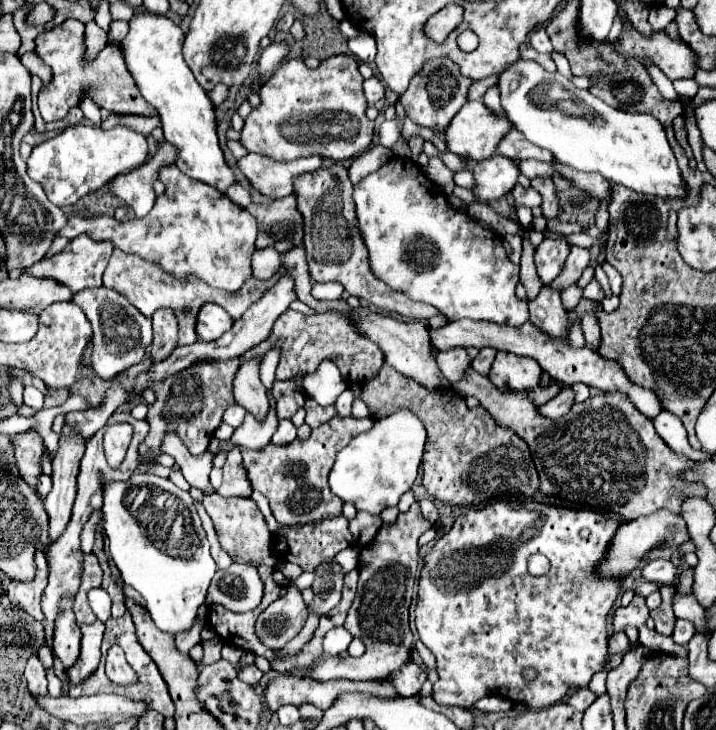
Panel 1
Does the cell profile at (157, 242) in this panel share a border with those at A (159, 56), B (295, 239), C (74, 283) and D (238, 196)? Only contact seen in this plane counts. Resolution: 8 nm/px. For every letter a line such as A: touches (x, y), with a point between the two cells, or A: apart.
A: touches (198, 180)
B: touches (256, 226)
C: touches (94, 239)
D: touches (233, 201)

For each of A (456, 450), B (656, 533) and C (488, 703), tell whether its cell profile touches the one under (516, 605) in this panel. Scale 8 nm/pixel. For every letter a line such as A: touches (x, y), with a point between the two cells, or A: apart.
A: touches (492, 503)
B: touches (606, 556)
C: touches (495, 694)

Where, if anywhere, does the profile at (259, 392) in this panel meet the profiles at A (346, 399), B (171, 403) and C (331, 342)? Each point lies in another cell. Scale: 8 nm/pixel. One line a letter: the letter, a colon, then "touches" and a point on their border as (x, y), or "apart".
A: apart
B: touches (233, 381)
C: touches (251, 358)

